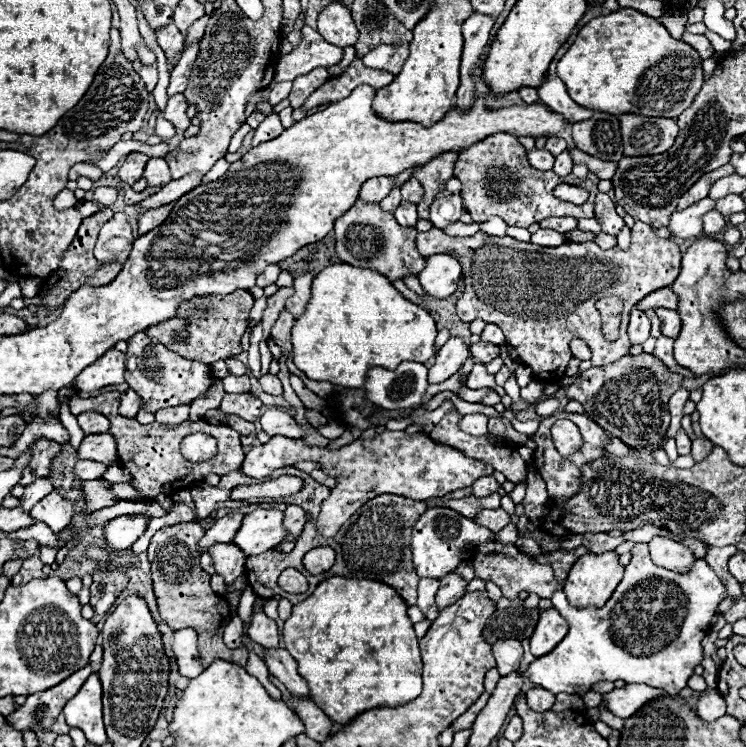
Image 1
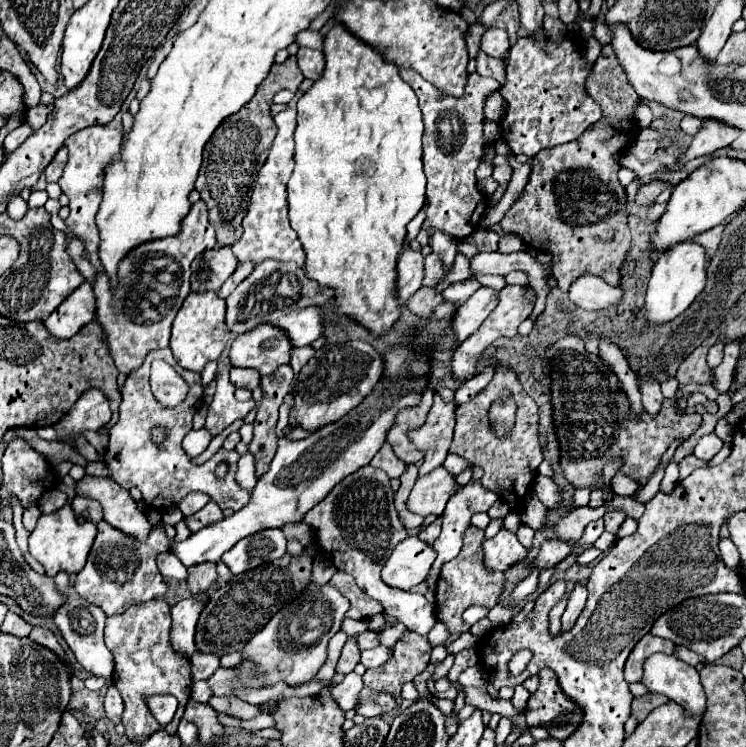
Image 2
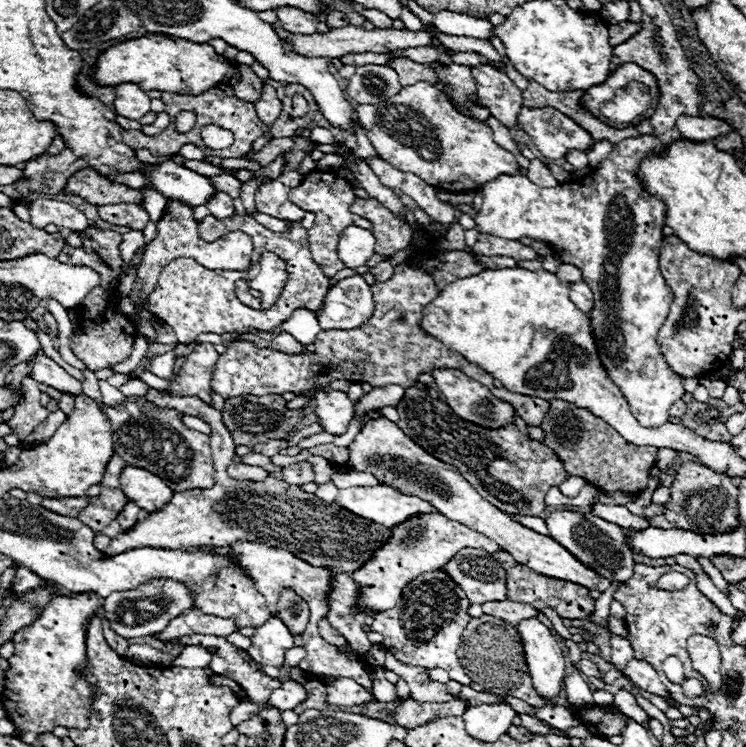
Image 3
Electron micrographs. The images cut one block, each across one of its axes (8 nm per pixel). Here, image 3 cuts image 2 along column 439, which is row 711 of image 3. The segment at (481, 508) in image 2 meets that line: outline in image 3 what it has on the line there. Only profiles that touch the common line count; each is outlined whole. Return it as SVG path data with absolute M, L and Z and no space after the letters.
M546 704L546 706L538 708L536 712L538 712L538 716L540 716L542 720L550 722L552 726L556 726L556 728L560 728L560 730L568 730L568 728L578 728L578 726L582 726L580 718L576 718L574 712L568 710L568 708L564 708L564 706L550 708L550 706Z

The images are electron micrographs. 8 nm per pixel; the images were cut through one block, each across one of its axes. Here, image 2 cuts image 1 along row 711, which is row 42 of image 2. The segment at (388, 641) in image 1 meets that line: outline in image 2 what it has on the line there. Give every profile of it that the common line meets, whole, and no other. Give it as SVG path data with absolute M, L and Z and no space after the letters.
M334 20L334 26L324 36L322 46L326 66L322 72L322 78L318 78L310 90L304 92L304 96L298 100L298 128L294 134L296 140L296 168L288 180L288 206L290 206L290 224L298 232L298 238L306 250L306 276L316 280L320 286L332 286L336 288L338 298L338 312L348 314L354 320L358 320L362 326L372 330L374 334L386 332L400 316L398 302L396 302L396 260L402 252L404 236L406 236L406 224L420 212L424 206L424 192L426 192L426 176L422 170L422 136L424 136L424 124L422 124L422 112L418 106L418 98L414 90L400 78L400 70L396 64L388 62L384 58L384 52L376 50L374 46L362 42L356 38L340 20Z

